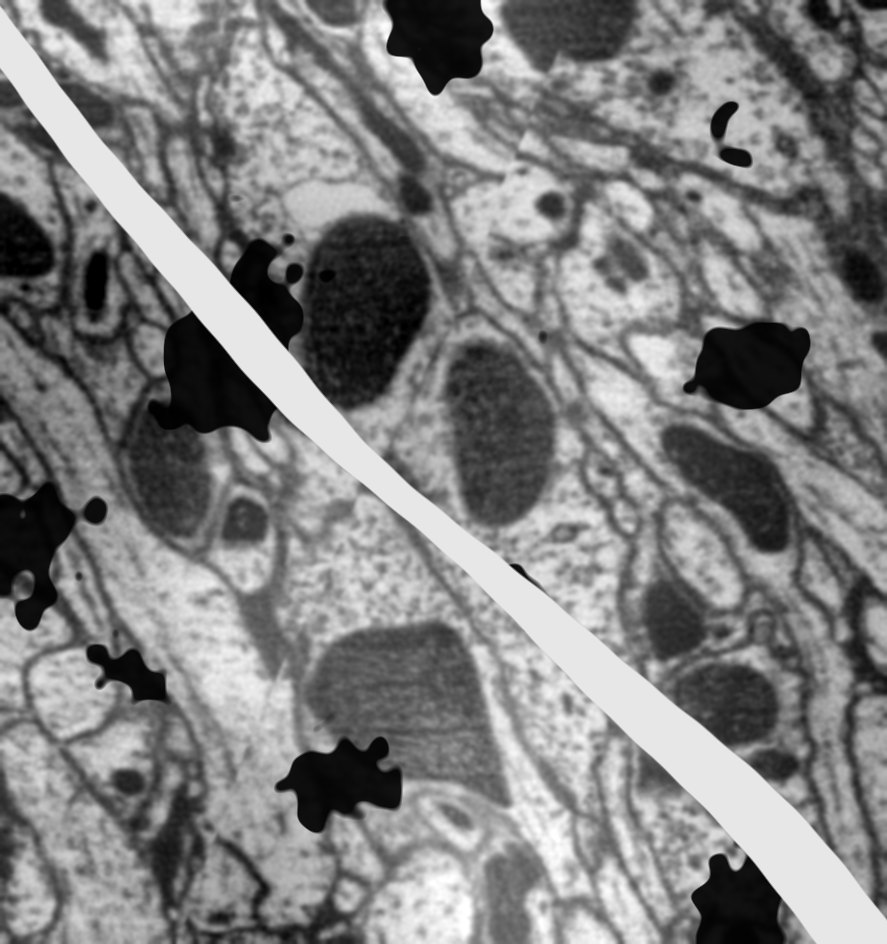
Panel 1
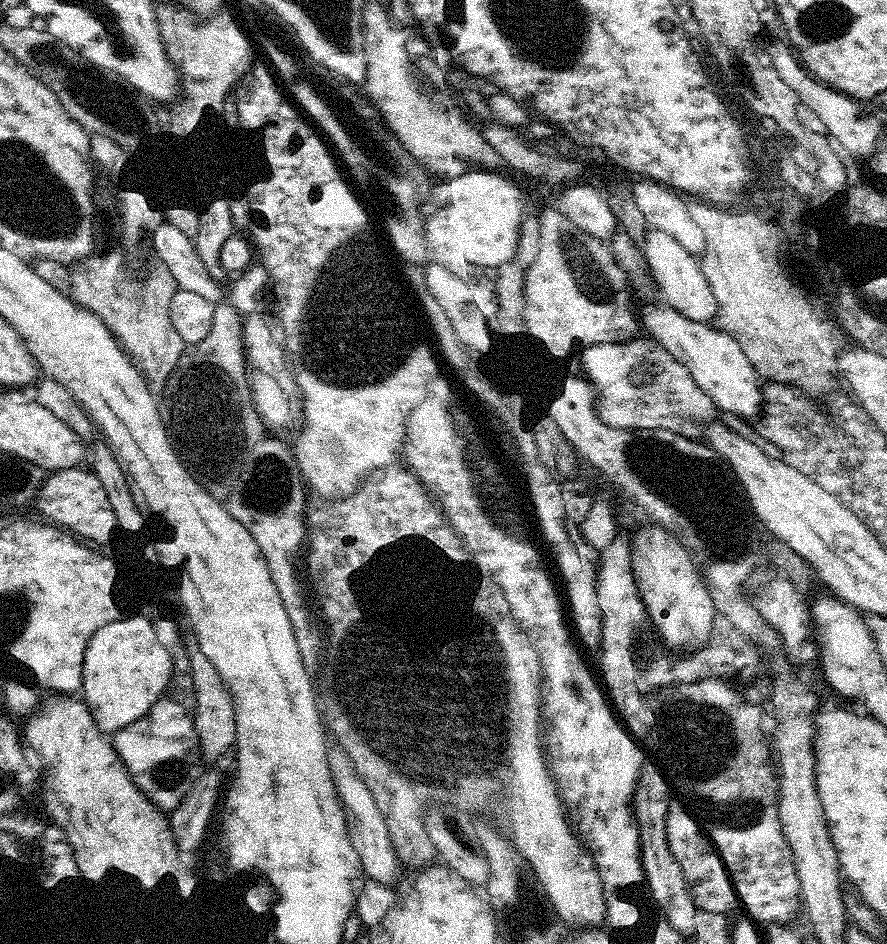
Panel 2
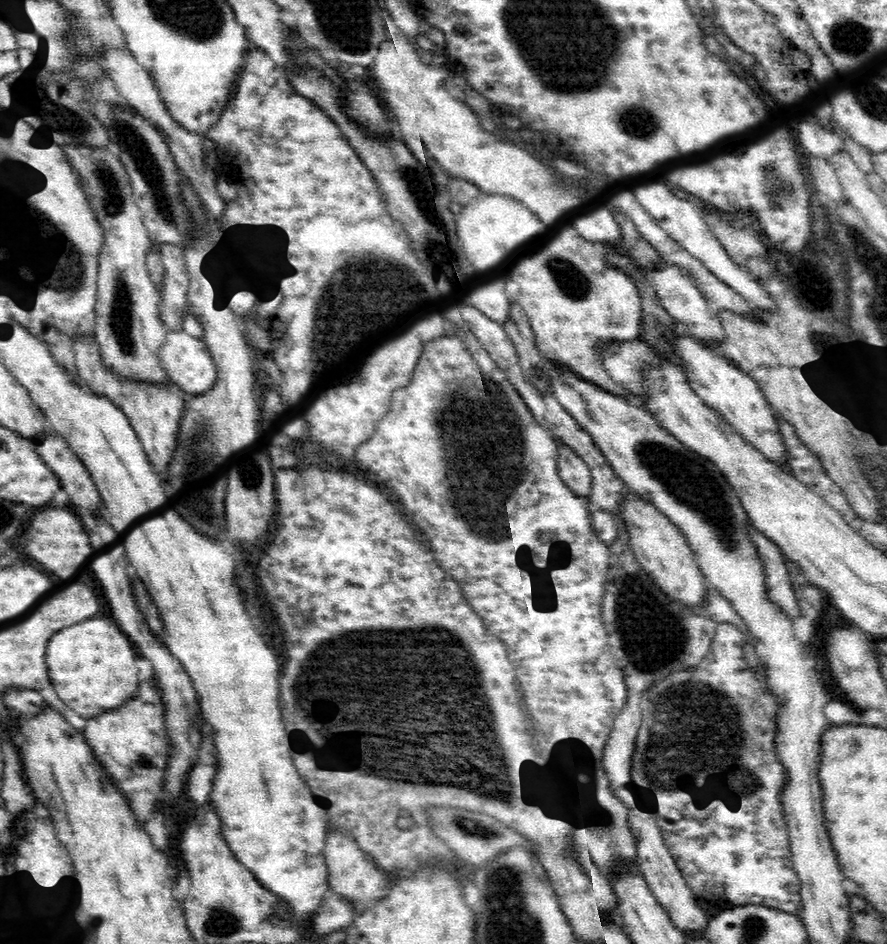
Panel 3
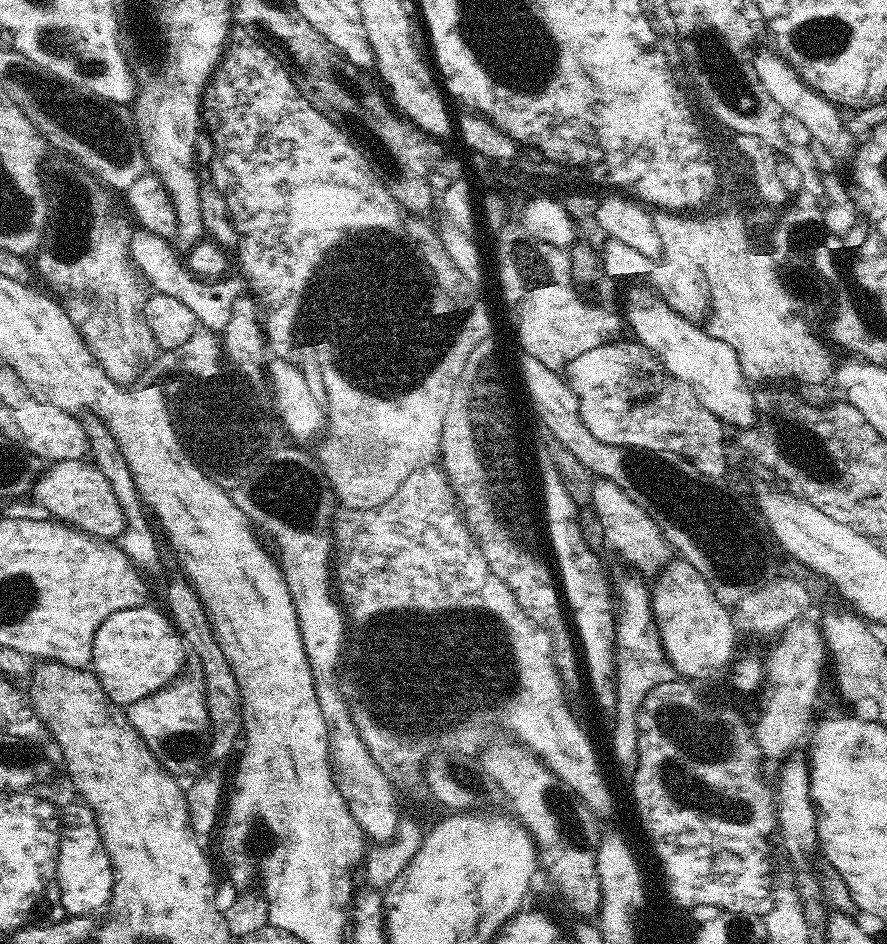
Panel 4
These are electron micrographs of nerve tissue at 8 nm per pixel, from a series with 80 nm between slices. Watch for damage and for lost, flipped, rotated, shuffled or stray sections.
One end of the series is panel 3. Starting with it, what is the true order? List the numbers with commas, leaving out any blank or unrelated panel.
3, 1, 2, 4

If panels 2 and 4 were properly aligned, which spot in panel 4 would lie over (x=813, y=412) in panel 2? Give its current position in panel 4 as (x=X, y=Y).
(x=819, y=441)

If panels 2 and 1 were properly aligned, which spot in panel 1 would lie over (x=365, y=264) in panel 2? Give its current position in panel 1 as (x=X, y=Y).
(x=353, y=267)

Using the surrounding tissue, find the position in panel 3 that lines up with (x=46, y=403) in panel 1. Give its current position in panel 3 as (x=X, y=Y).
(x=82, y=409)

